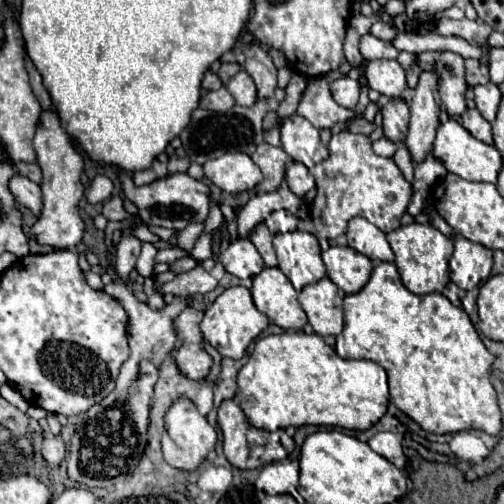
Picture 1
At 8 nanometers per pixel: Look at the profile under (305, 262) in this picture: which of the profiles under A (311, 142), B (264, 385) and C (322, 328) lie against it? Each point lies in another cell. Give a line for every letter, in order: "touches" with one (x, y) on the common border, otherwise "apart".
A: apart
B: apart
C: touches (311, 283)

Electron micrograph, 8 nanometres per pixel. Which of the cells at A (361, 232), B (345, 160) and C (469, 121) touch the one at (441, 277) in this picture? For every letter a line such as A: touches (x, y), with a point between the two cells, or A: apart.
A: touches (390, 247)
B: touches (393, 229)
C: apart

